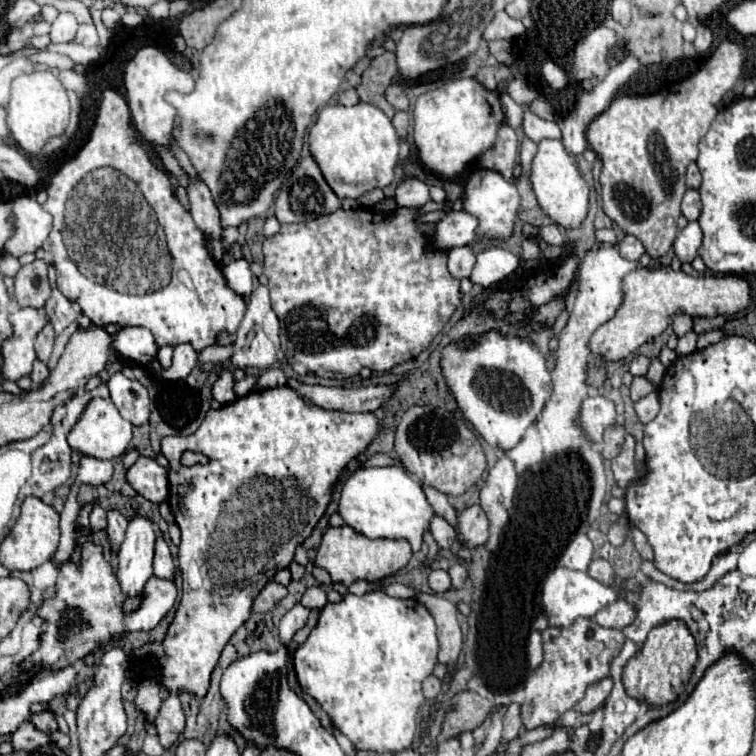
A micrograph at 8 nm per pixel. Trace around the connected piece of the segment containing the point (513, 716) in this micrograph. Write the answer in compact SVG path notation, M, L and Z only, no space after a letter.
M511 704L511 706L507 708L507 712L505 712L505 718L503 718L503 738L501 738L499 746L495 748L495 754L505 754L509 742L519 736L519 730L521 730L519 706L517 706L517 704Z

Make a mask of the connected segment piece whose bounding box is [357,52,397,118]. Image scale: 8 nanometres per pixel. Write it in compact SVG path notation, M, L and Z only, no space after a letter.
M385 52L385 54L373 58L373 62L369 64L369 68L363 74L361 86L357 88L361 102L367 102L367 104L373 104L373 106L381 108L389 118L395 116L395 110L385 100L383 92L391 84L391 80L393 80L395 74L397 74L395 54L393 52Z

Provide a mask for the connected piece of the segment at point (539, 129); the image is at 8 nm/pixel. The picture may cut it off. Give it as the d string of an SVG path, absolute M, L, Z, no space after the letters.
M525 108L525 112L523 112L521 128L523 128L525 136L531 138L533 142L539 142L543 138L561 138L561 130L559 130L559 126L555 122L541 120L529 108Z

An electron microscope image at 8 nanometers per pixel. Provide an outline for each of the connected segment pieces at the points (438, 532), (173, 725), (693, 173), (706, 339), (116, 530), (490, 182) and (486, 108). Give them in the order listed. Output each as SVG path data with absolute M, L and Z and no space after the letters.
M435 516L431 520L431 528L429 530L431 530L431 534L433 534L433 538L435 538L435 542L439 544L441 550L453 550L457 534L455 534L455 530L443 518Z
M169 694L163 700L161 710L155 718L155 728L157 728L157 736L163 748L171 748L173 744L177 744L185 728L185 714L183 714L177 694Z
M693 162L689 168L687 168L687 188L699 188L701 186L701 174L699 174L699 168L697 164Z
M713 330L713 332L707 332L707 334L699 336L699 340L697 340L697 348L699 348L699 350L705 350L707 346L717 344L721 338L723 338L723 330Z
M109 512L107 514L109 526L107 526L107 536L109 536L109 544L113 552L119 552L121 548L121 540L125 540L125 528L127 528L127 520L123 518L123 514L119 512Z
M475 170L465 188L465 212L479 218L479 238L507 238L513 232L513 222L519 210L519 192L493 170Z
M461 78L421 94L415 102L413 118L413 140L419 148L421 162L431 172L453 180L495 144L497 132L505 122L505 112L495 92L487 90L475 78Z

